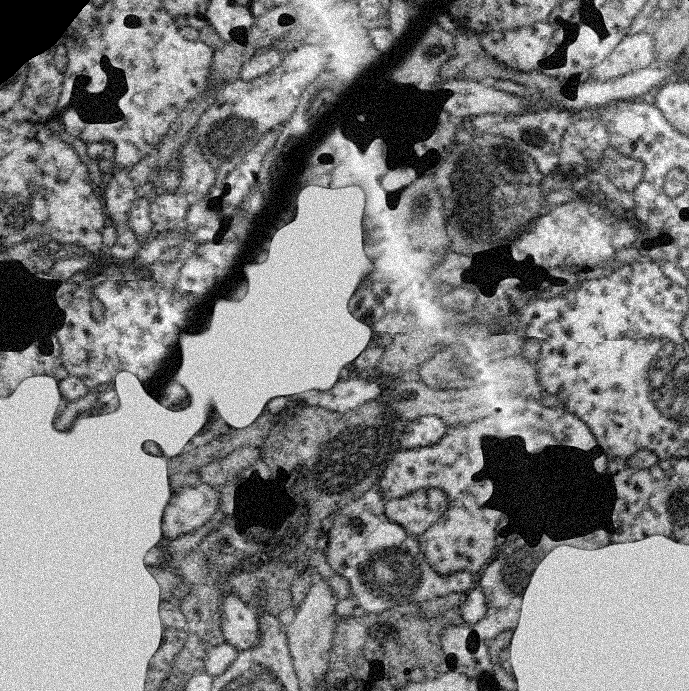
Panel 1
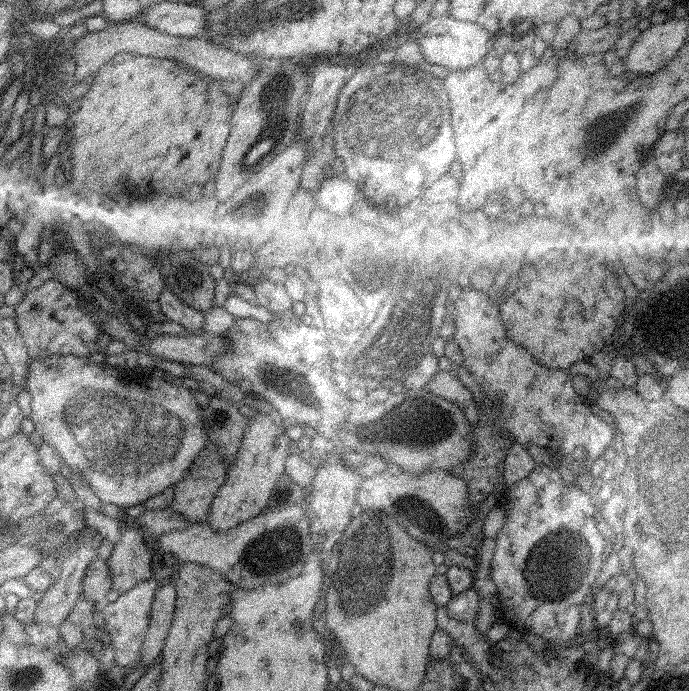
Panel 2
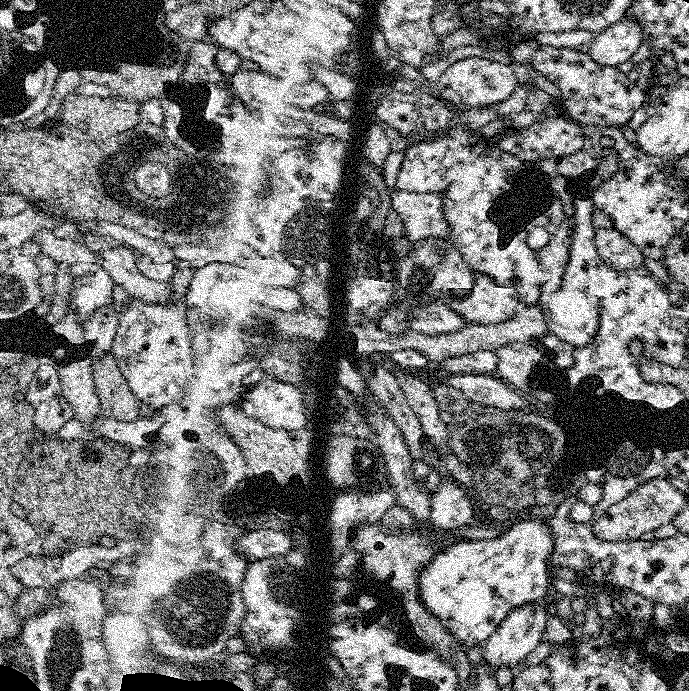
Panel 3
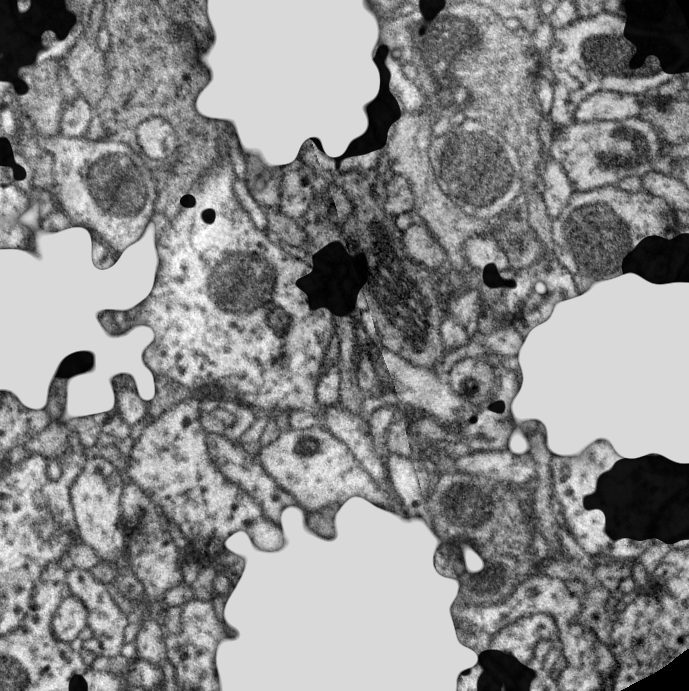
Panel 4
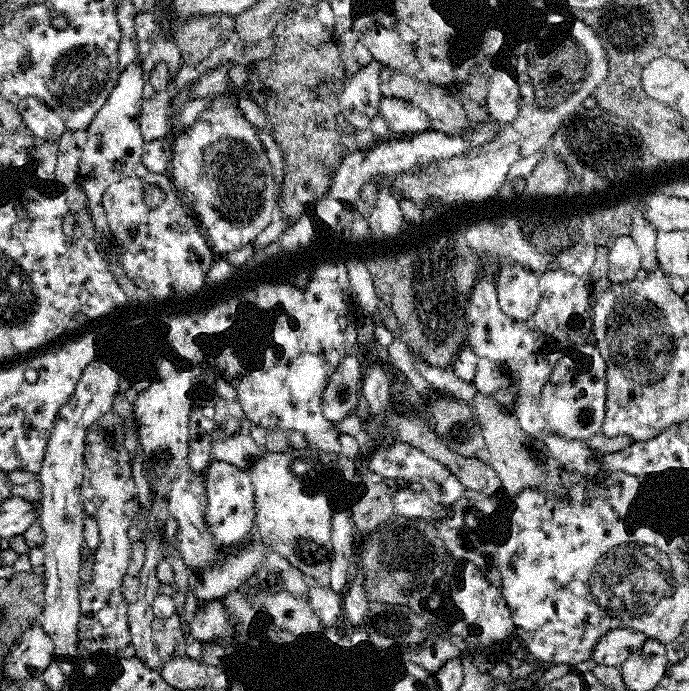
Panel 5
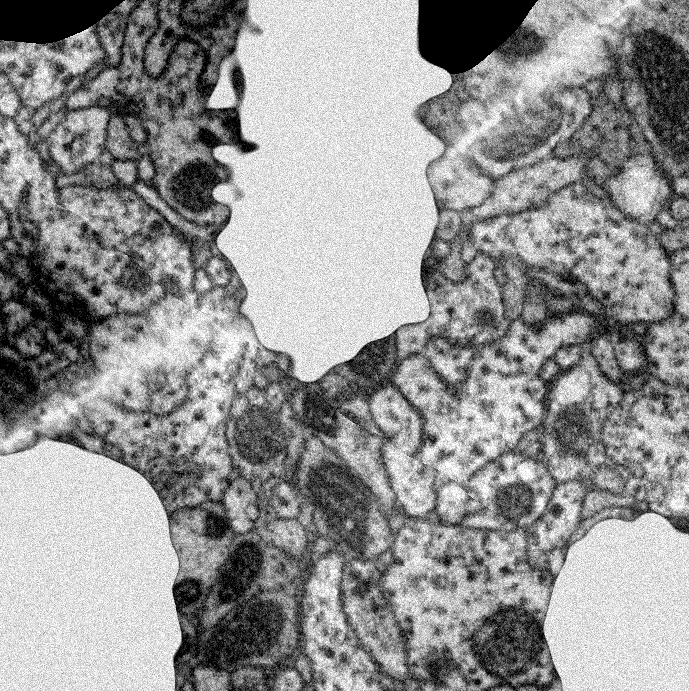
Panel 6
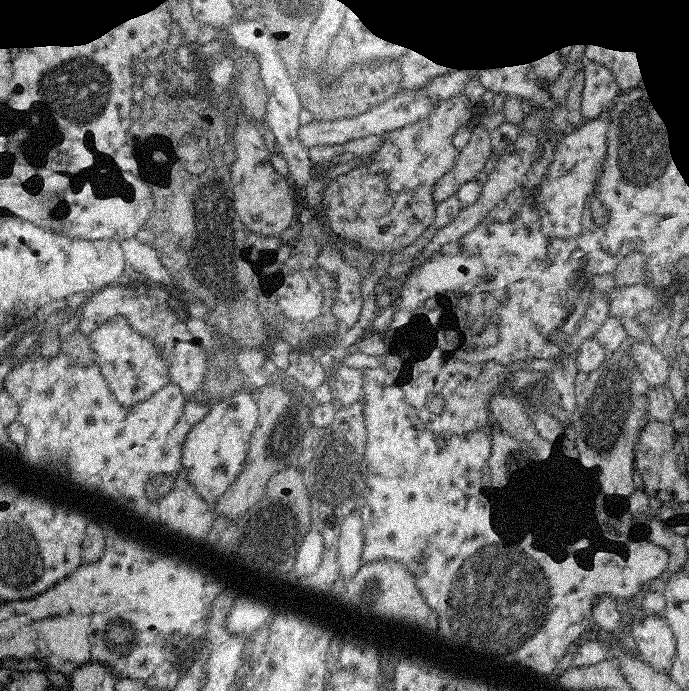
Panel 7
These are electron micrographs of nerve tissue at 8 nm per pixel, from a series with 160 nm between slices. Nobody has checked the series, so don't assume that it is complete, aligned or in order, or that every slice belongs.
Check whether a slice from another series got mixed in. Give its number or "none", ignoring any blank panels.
2

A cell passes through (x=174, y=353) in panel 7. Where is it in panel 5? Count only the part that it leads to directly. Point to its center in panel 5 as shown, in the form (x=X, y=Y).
(x=547, y=224)

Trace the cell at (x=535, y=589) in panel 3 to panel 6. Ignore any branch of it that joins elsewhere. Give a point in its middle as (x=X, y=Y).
(x=475, y=615)

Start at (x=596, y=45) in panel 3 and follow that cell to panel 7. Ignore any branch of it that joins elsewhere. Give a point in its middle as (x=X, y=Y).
(x=508, y=589)

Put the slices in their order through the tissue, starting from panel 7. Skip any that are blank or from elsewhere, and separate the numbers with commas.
7, 6, 1, 5, 4, 3

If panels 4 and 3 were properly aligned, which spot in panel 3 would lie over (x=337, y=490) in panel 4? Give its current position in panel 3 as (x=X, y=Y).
(x=509, y=331)

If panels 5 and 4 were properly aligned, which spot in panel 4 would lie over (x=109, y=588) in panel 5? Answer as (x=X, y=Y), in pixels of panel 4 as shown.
(x=197, y=632)

